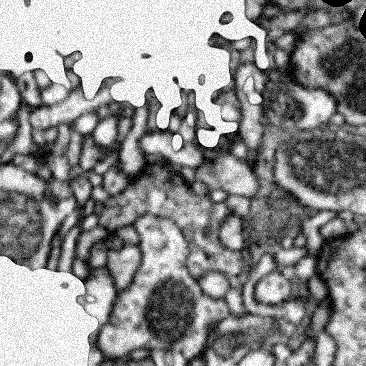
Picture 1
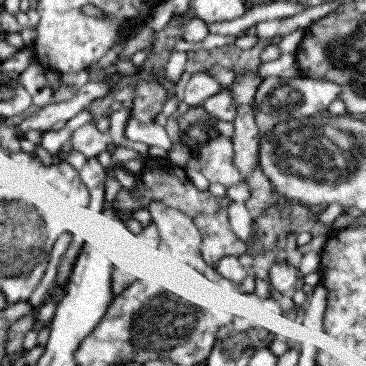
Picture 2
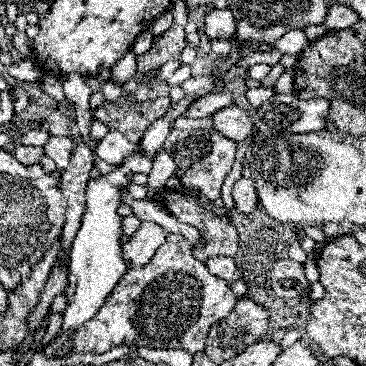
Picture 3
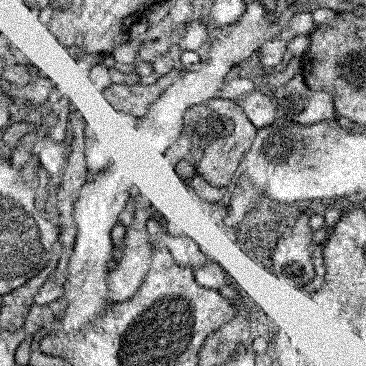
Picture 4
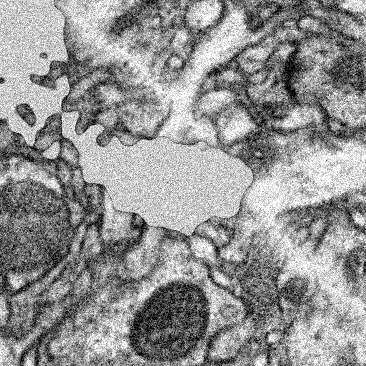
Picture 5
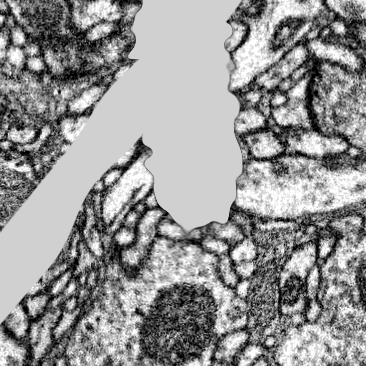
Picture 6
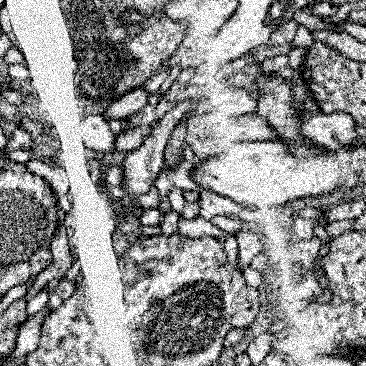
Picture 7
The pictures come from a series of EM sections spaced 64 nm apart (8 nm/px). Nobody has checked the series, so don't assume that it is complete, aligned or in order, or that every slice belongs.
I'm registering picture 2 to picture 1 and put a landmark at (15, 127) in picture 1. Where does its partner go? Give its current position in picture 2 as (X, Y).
(28, 121)

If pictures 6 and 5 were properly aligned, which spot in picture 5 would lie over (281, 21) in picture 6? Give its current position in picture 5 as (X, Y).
(259, 4)

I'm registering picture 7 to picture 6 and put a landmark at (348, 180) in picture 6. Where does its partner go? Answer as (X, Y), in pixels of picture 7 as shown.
(350, 161)

